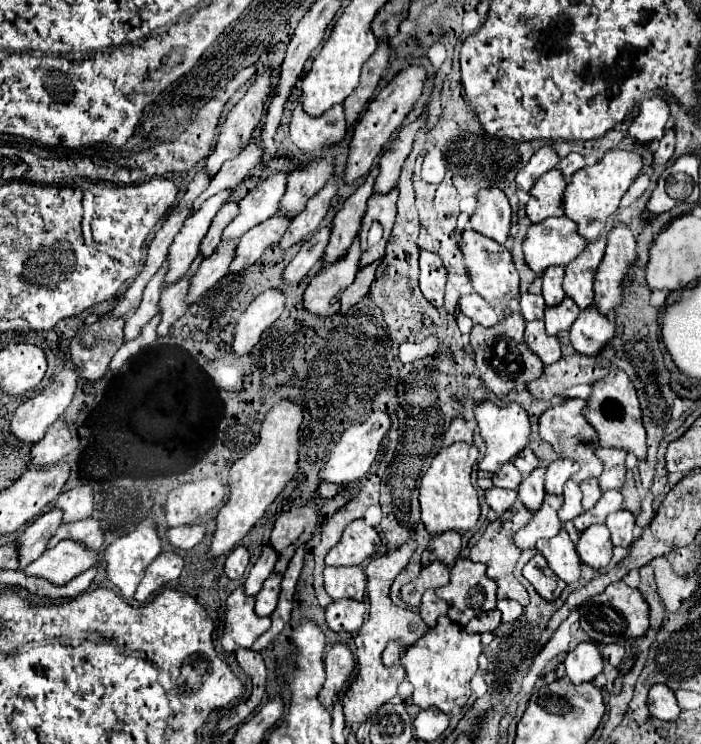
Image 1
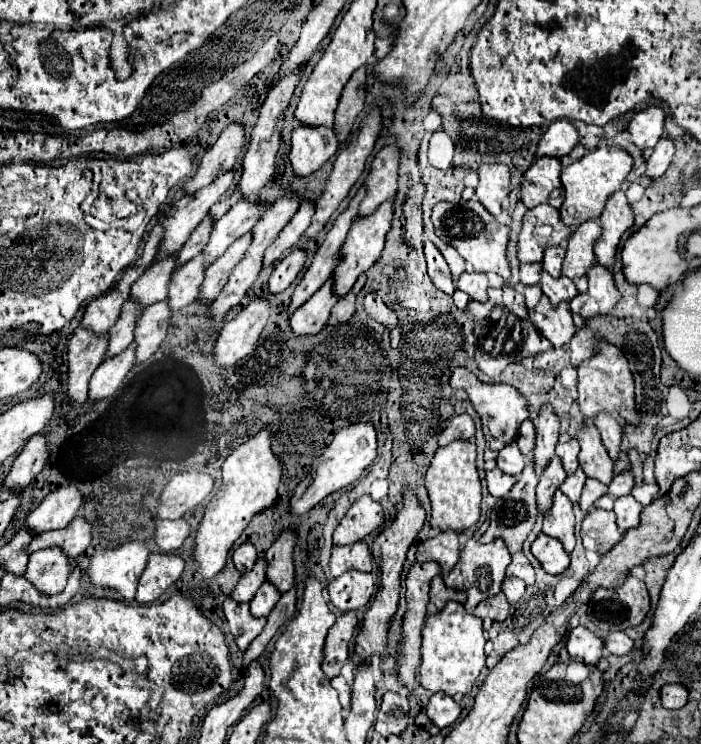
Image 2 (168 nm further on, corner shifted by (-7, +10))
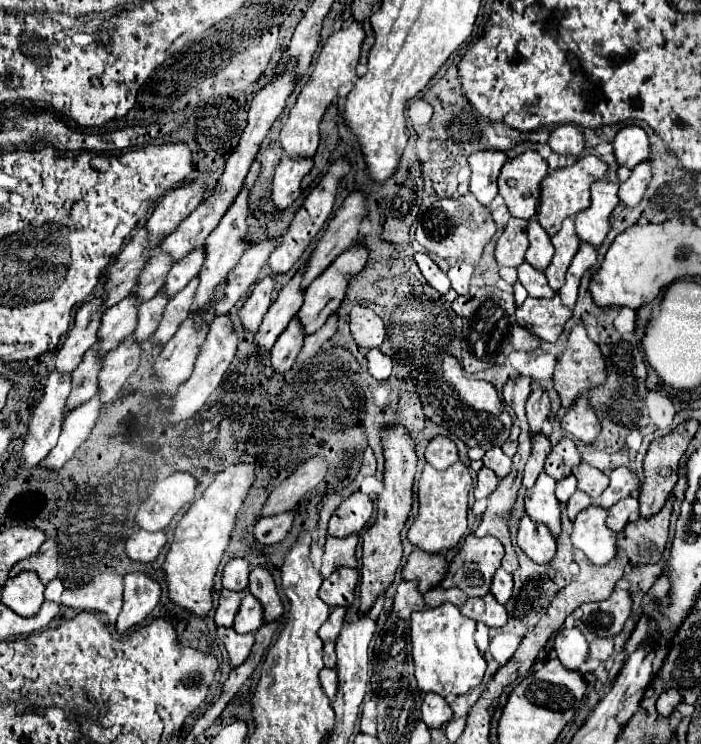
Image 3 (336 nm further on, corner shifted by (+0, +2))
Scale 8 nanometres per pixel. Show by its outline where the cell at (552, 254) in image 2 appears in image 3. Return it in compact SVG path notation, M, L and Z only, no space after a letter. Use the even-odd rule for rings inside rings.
M529 220L529 250L525 260L529 264L533 264L533 268L537 268L539 272L545 272L545 268L549 266L549 260L553 260L553 244L549 234L539 226L537 220Z

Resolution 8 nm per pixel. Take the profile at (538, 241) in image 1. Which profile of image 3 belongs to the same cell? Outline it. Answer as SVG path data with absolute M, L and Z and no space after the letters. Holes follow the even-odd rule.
M509 218L495 248L495 258L499 266L519 268L525 262L525 248L529 246L529 238L525 236L525 224L529 222L519 218Z

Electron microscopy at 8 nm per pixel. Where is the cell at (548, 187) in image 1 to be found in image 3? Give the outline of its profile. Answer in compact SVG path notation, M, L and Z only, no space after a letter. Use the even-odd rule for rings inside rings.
M527 150L507 160L499 174L499 194L515 218L535 220L541 200L541 180L549 174L547 162L539 152Z

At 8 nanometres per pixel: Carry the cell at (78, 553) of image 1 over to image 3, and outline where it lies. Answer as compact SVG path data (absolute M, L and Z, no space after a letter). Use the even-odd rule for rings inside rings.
M21 572L5 582L1 602L19 616L35 616L45 600L45 584L33 572Z

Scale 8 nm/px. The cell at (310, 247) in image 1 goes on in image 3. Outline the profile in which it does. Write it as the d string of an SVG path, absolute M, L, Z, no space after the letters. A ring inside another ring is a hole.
M265 276L261 282L255 284L255 288L253 288L251 296L247 298L245 306L239 310L239 318L241 318L241 322L247 330L255 332L259 328L265 312L269 310L273 288L275 288L273 276Z

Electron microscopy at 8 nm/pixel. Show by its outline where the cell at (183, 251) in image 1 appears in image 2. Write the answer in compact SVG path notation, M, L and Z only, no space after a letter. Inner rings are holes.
M164 258L152 264L130 288L128 300L136 300L140 308L148 308L156 302L166 300L166 286L174 270L174 258Z

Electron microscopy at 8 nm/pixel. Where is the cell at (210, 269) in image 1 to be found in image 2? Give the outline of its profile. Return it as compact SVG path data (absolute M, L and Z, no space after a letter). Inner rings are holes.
M200 256L190 260L184 268L178 268L168 282L168 308L172 312L180 310L186 304L196 300L196 292L200 292L200 280L204 278L204 264Z

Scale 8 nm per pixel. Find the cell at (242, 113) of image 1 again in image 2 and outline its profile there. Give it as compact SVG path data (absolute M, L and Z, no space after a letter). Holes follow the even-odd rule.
M230 124L220 134L216 144L204 154L198 172L182 184L184 194L194 194L200 188L212 184L220 174L232 170L238 154L242 152L242 146L244 146L244 128L240 124Z

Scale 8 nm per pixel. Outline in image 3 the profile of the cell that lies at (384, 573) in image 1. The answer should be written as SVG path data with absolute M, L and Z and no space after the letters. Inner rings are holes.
M389 426L383 432L383 448L385 448L385 488L379 494L379 506L377 506L377 522L365 530L363 536L363 566L361 566L361 584L359 584L359 612L369 612L377 598L393 584L395 570L401 562L401 530L411 514L413 506L413 476L417 470L417 456L413 450L413 440L409 438L407 430L401 426Z

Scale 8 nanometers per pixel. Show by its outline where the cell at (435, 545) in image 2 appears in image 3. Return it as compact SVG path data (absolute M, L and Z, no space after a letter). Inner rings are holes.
M415 548L411 556L407 558L407 564L403 568L403 580L419 580L419 592L425 594L429 588L441 584L445 578L449 562L445 556L439 554L429 554L425 550Z

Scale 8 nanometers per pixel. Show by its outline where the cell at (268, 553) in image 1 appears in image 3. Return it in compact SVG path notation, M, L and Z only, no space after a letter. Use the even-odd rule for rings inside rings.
M245 588L245 592L229 592L229 590L221 590L221 598L219 598L219 606L215 612L215 624L217 626L231 626L237 614L237 608L241 604L241 600L249 594L249 588Z

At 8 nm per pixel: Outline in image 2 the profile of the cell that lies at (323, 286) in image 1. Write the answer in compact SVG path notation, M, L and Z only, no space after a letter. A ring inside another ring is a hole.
M328 280L328 284L324 284L324 288L316 292L316 296L312 296L304 306L300 306L290 316L290 328L296 336L314 336L326 326L330 318L330 310L338 302L338 298L332 296L330 286L332 280Z

